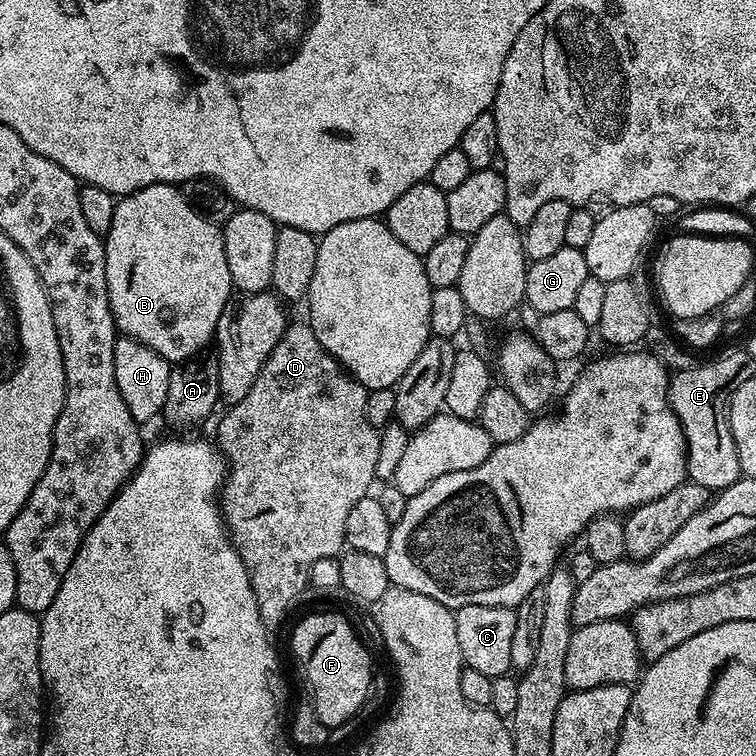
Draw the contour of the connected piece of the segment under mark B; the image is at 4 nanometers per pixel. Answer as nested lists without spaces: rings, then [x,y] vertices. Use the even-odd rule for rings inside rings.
[[[155,184],[146,186],[142,190],[132,192],[128,196],[119,197],[114,210],[114,222],[110,222],[108,235],[103,237],[104,253],[106,254],[106,290],[110,298],[110,310],[117,329],[123,335],[142,342],[142,346],[150,346],[162,358],[169,362],[188,362],[196,356],[204,347],[213,343],[218,326],[218,318],[222,318],[222,310],[226,302],[234,295],[232,279],[230,278],[230,266],[226,266],[226,246],[224,245],[224,233],[221,225],[212,224],[202,214],[194,210],[192,203],[184,197],[183,191],[175,184]]]

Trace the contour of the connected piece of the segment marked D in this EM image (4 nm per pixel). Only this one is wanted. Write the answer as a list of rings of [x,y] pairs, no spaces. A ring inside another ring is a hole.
[[[292,322],[289,323],[278,346],[274,346],[270,358],[266,358],[254,386],[250,386],[250,394],[246,394],[246,398],[242,398],[242,402],[231,405],[227,409],[228,413],[221,418],[220,425],[216,428],[214,440],[226,461],[226,479],[220,490],[218,503],[232,544],[238,550],[238,554],[250,574],[250,586],[254,586],[254,598],[258,598],[258,614],[262,614],[262,622],[269,630],[275,629],[275,624],[280,624],[287,618],[292,603],[303,594],[304,588],[309,587],[310,566],[314,566],[314,562],[318,562],[318,558],[339,557],[345,551],[346,517],[350,514],[350,510],[354,510],[354,502],[369,495],[371,488],[368,487],[376,480],[375,467],[378,459],[380,433],[366,416],[368,393],[369,389],[362,387],[354,377],[349,376],[340,367],[340,363],[320,345],[318,338],[314,338],[314,330],[308,323]]]

